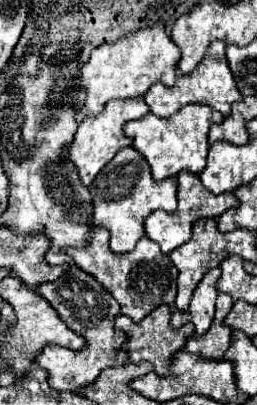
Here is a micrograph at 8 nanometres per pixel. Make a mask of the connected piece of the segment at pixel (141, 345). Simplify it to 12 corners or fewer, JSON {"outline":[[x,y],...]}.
{"outline":[[158,306],[138,324],[118,316],[130,336],[134,364],[154,364],[168,374],[172,354],[186,346],[192,324],[174,328],[170,308]]}

